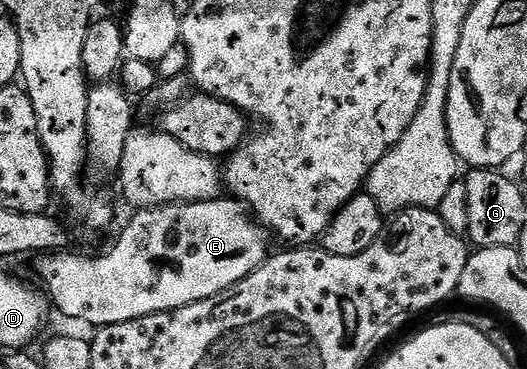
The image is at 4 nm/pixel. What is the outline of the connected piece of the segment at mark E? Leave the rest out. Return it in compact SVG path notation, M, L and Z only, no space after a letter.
M218 196L209 202L175 202L136 209L131 215L115 247L100 258L86 258L72 252L51 252L38 259L39 278L43 281L41 286L54 309L56 306L67 318L88 322L91 328L121 324L217 296L217 292L249 276L249 272L256 270L269 257L263 227L238 198Z

